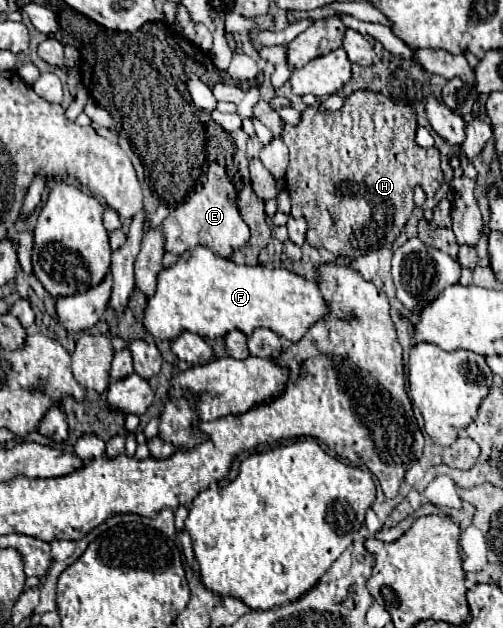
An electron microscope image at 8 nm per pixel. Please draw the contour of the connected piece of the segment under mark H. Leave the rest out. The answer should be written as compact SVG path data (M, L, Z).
M354 91L340 111L322 113L318 107L302 111L300 125L284 127L284 143L290 149L286 187L292 197L292 217L306 219L306 243L328 249L338 257L360 257L382 245L390 245L406 225L414 209L414 187L422 187L426 197L434 197L444 173L436 147L424 149L416 143L416 113L410 105L398 105L376 91Z

